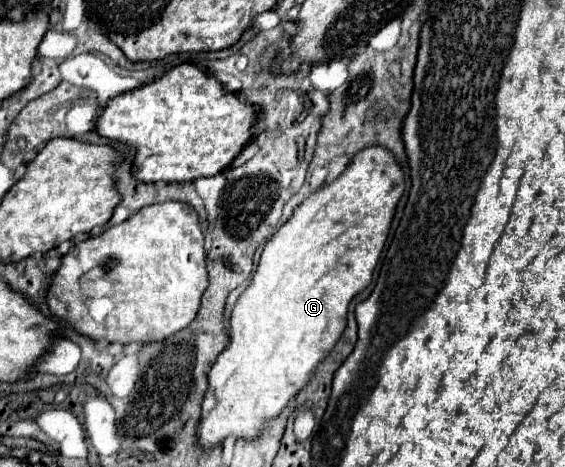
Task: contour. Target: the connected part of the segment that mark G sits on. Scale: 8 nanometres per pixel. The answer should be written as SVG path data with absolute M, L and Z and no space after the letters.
M372 146L358 152L336 180L310 194L294 210L290 220L268 240L250 286L242 292L232 310L230 342L208 372L208 390L196 428L198 448L212 450L222 446L230 436L246 442L260 438L264 426L274 422L304 390L316 366L342 336L350 300L370 284L402 194L404 174L396 158L386 148Z

